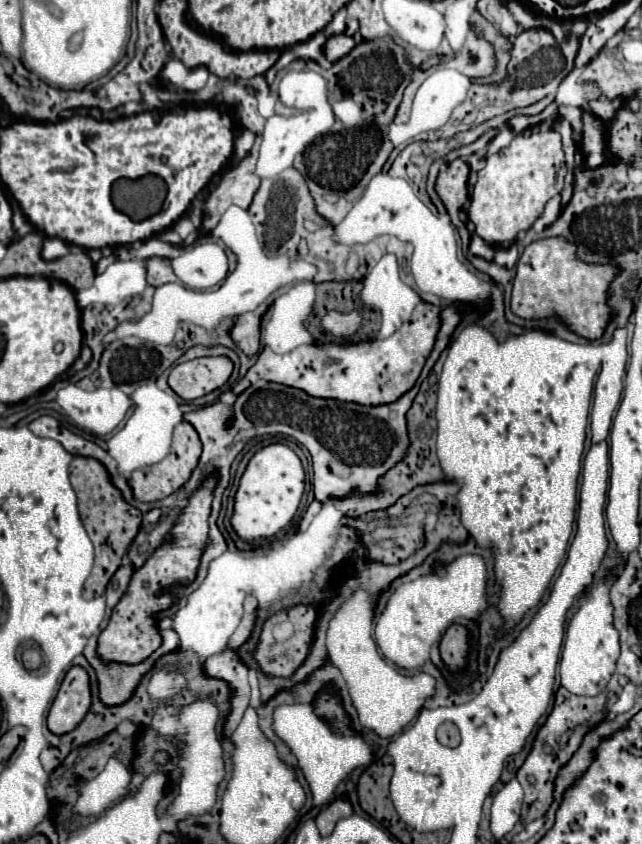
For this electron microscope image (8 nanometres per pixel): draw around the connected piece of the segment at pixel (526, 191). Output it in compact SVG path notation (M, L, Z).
M553 129L545 133L533 133L529 137L517 135L513 141L503 147L497 155L489 155L485 161L485 167L477 173L477 181L471 191L471 201L469 201L469 221L475 225L475 233L491 245L507 243L513 241L519 231L527 231L531 223L543 213L545 203L561 193L563 189L563 177L565 177L565 153L561 149L561 135Z

